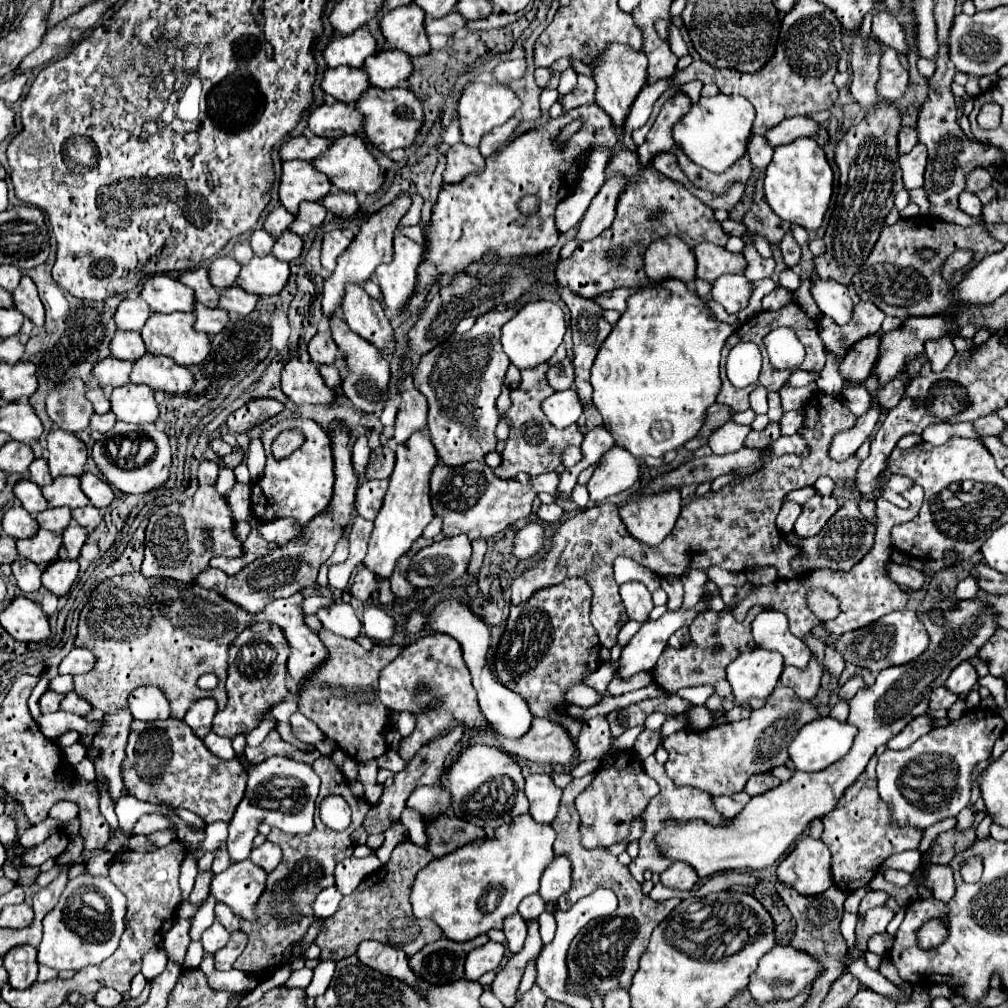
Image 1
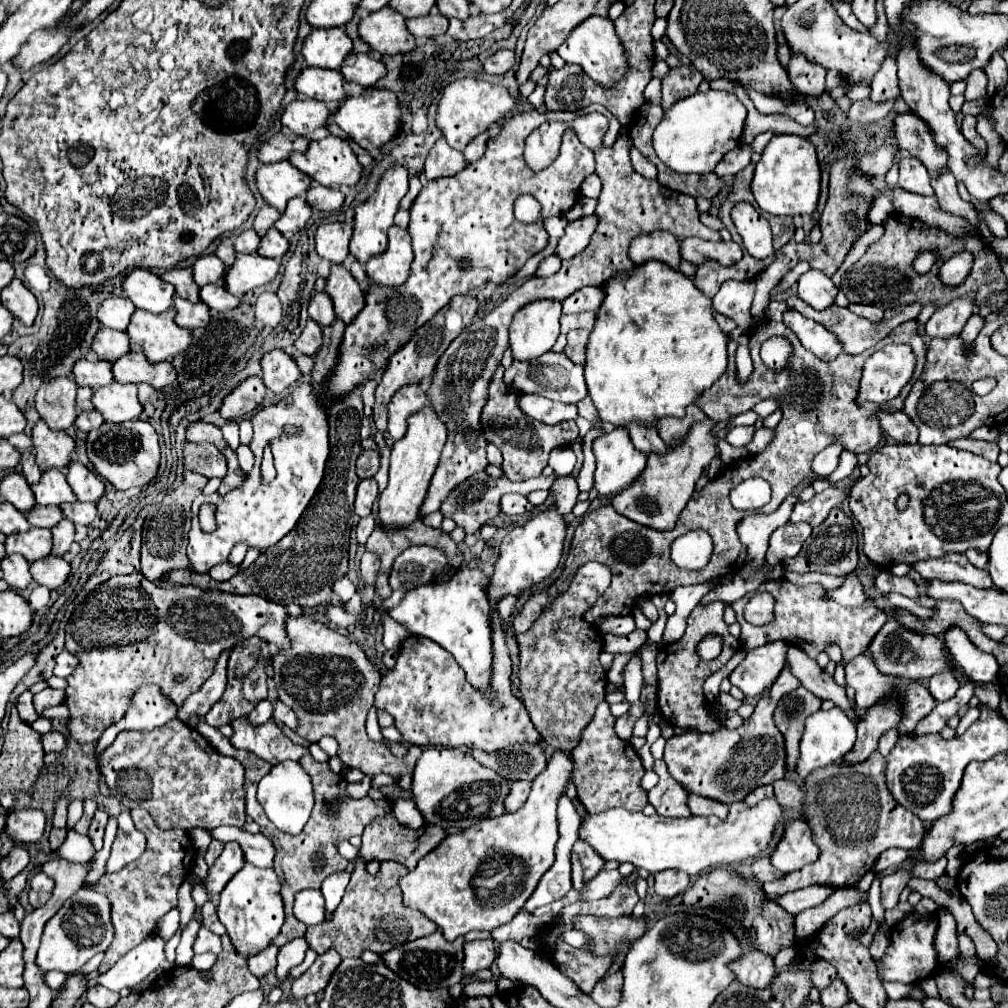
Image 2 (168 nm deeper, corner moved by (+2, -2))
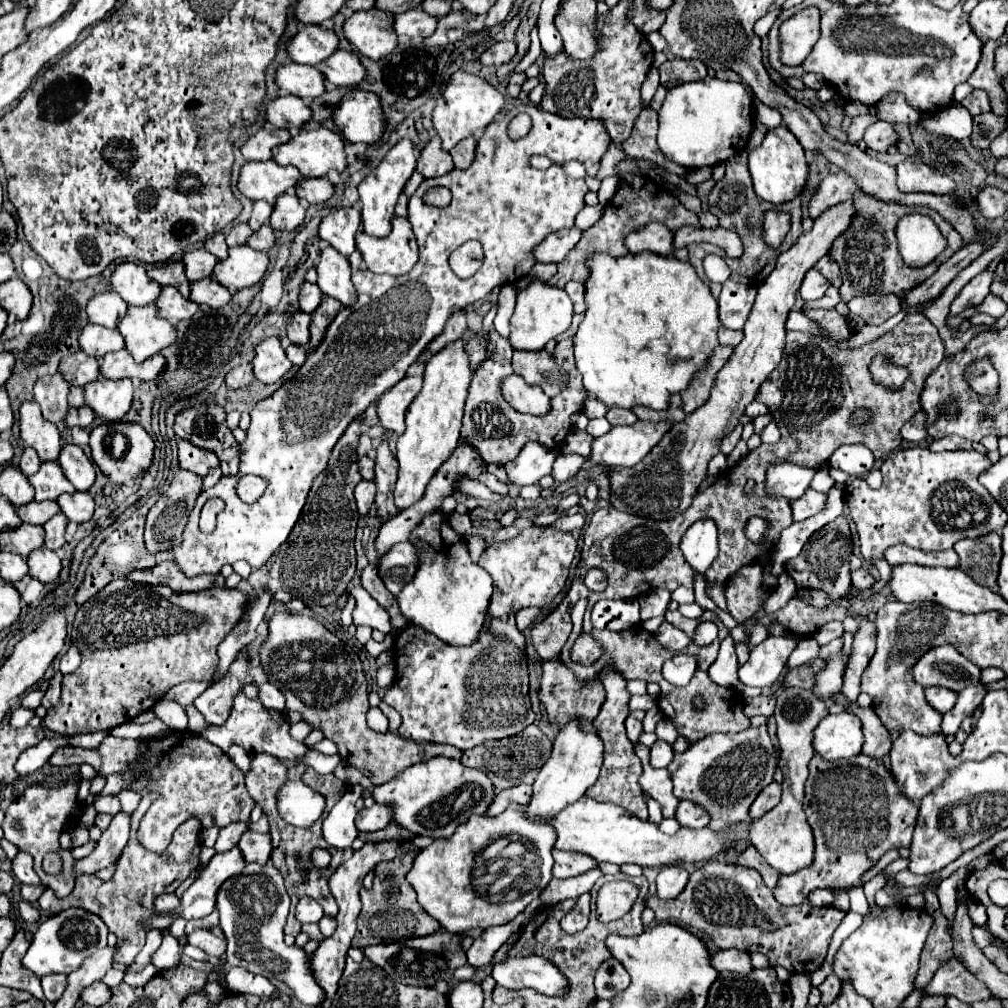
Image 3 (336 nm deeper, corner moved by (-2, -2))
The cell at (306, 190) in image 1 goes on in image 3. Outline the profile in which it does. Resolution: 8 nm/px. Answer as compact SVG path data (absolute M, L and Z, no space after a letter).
M247 161L237 179L237 189L249 199L263 199L267 203L275 203L277 195L295 187L301 179L301 173L295 167L283 167L273 161Z

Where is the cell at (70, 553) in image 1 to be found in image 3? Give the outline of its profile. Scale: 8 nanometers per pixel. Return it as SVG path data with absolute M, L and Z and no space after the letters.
M63 513L53 515L53 517L43 525L43 529L45 529L45 547L47 547L47 549L57 551L57 549L61 549L61 547L65 545L65 539L63 539L63 535L65 535L65 525L67 525L67 517L65 517Z

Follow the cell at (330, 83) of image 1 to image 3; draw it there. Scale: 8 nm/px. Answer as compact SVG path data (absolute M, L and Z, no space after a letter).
M297 63L281 65L277 67L277 73L275 73L275 85L281 91L301 97L303 101L323 95L325 93L323 81L325 77L317 67L307 67L307 65L297 65Z

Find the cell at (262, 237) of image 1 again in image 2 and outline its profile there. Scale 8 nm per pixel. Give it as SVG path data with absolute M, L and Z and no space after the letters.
M253 229L243 231L237 239L235 239L235 251L237 253L257 253L259 249L259 235L255 235Z

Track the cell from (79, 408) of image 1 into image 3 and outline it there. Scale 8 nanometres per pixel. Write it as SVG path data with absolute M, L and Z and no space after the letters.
M59 373L39 379L33 387L33 399L39 403L43 417L51 423L61 423L65 419L69 411L67 393L69 383Z

